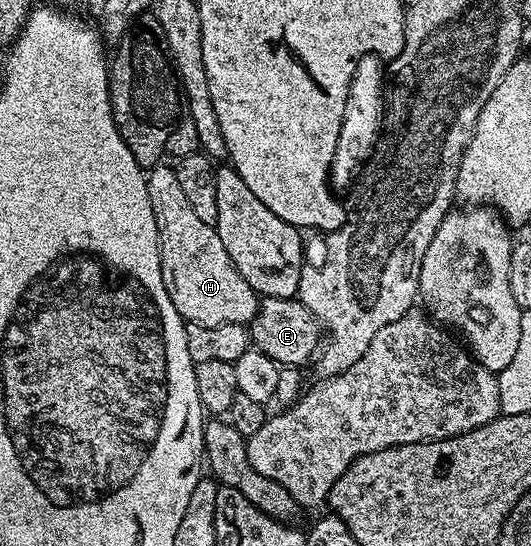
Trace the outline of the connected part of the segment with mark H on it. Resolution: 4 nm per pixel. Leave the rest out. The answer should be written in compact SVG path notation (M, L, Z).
M165 165L152 167L145 183L161 237L163 284L167 288L167 296L171 296L171 304L175 304L175 312L179 312L188 324L248 324L257 315L259 296L233 266L231 256L227 256L227 248L223 248L223 240L219 240L216 226L203 224L203 220L199 220L199 215L191 209L187 195L179 185L176 169Z

